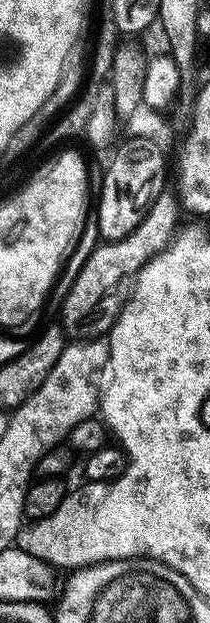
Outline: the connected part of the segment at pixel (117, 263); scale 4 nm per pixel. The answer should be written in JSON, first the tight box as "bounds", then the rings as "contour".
{"bounds":[59,190,183,338],"contour":[[[162,190],[153,200],[146,212],[143,222],[127,234],[127,238],[119,238],[98,243],[96,248],[83,262],[78,277],[71,283],[70,292],[59,311],[59,320],[66,333],[73,338],[97,338],[108,333],[117,321],[117,315],[123,307],[122,297],[113,296],[113,291],[130,278],[136,277],[137,271],[151,258],[158,256],[179,231],[183,209],[178,193],[173,190]]]}

